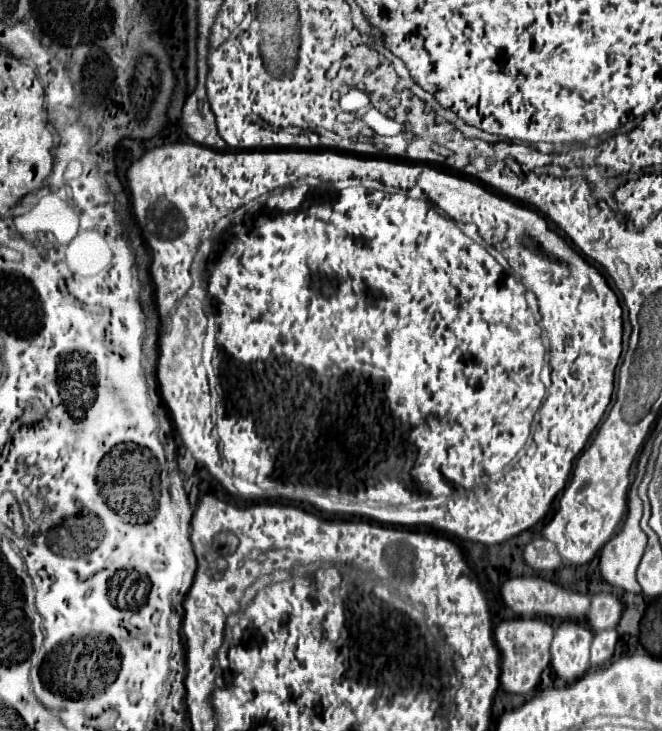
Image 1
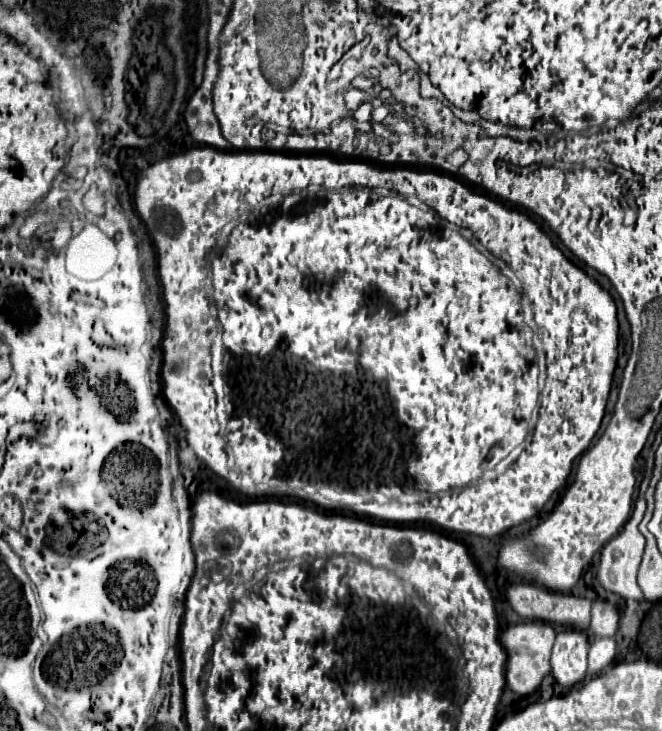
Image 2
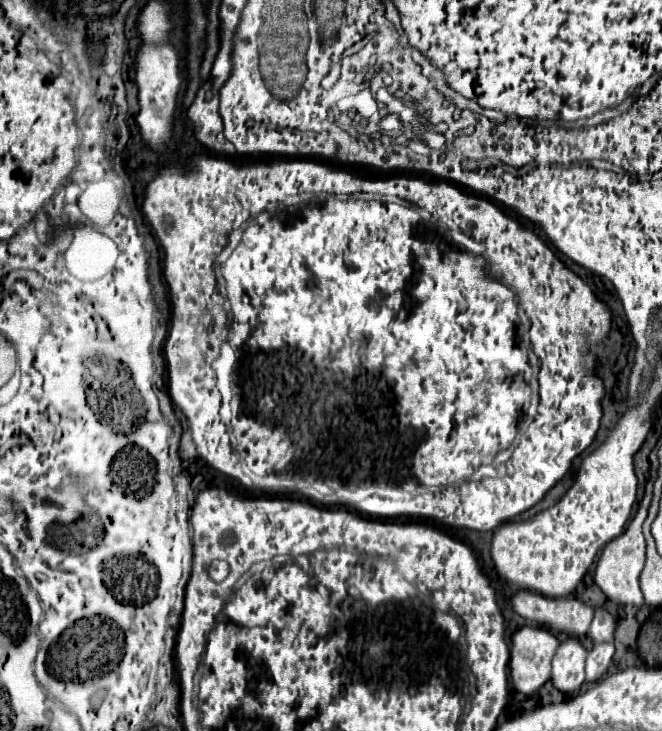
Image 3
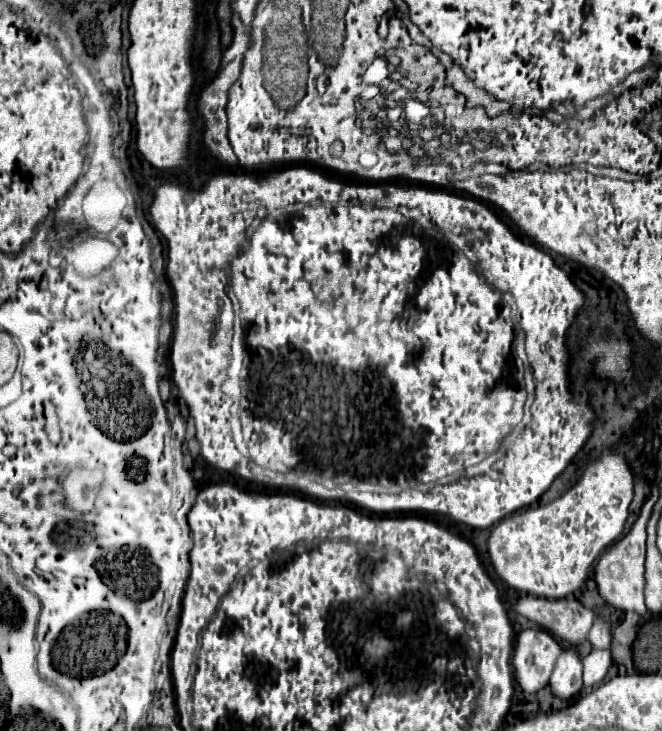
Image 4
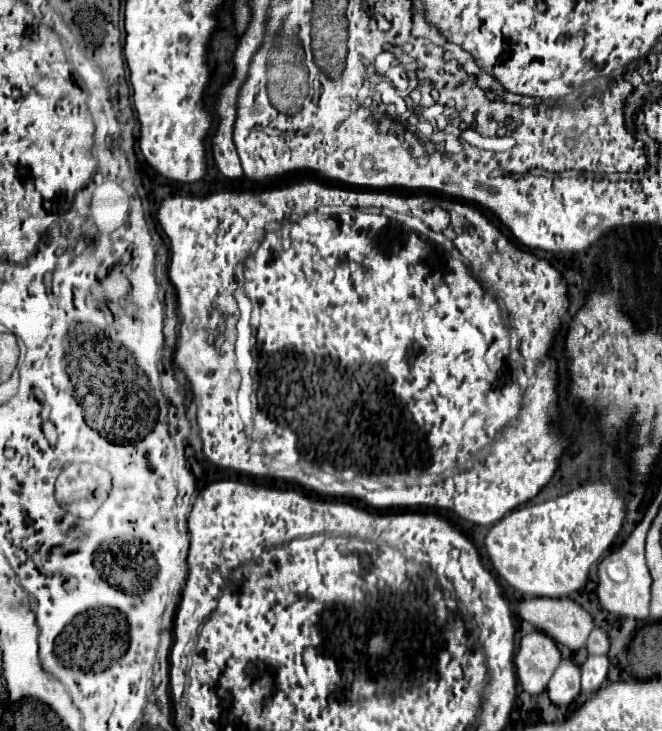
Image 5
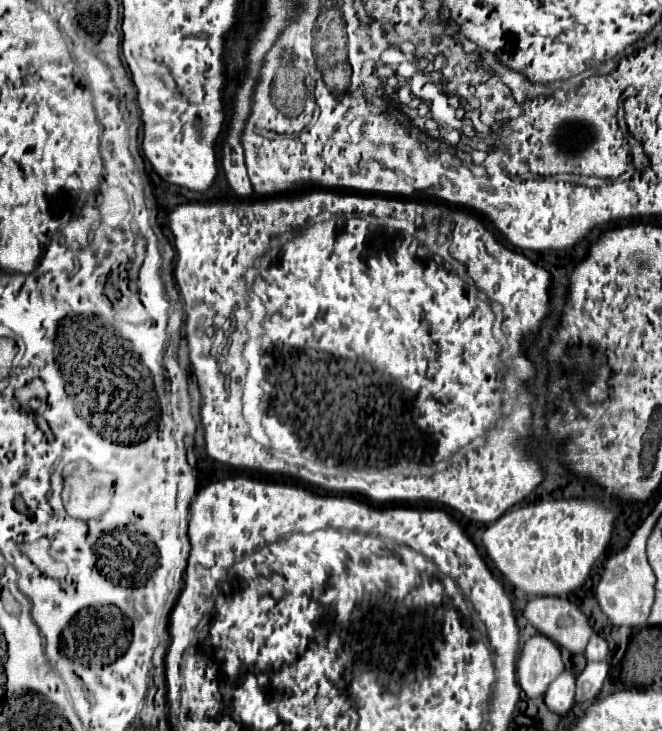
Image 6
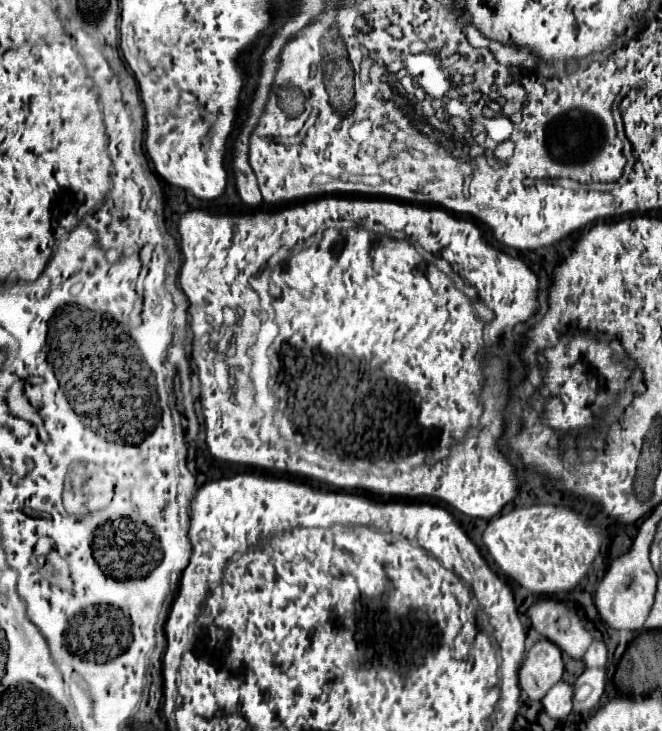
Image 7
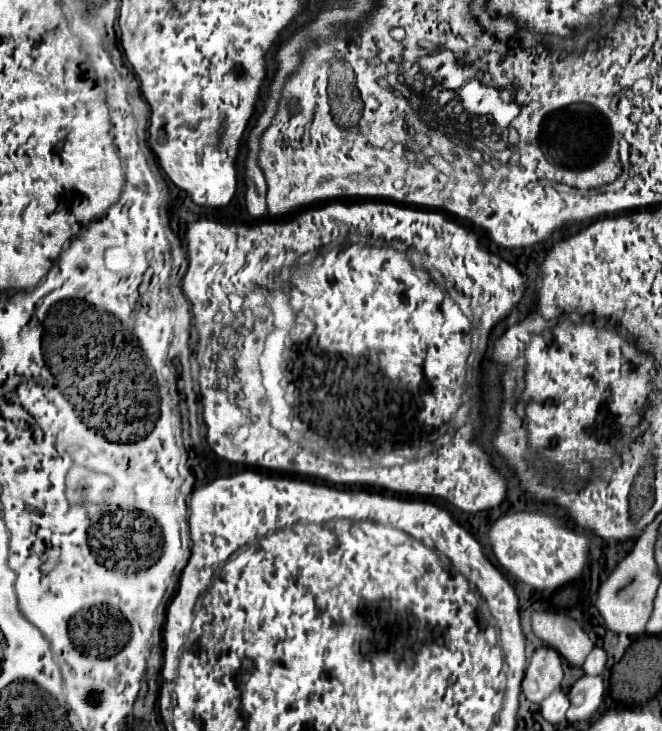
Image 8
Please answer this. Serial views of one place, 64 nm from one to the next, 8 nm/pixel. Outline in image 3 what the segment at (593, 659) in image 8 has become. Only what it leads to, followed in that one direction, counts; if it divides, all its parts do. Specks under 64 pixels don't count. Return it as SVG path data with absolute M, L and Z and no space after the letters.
M596 608L588 636L592 636L594 642L610 642L614 638L614 630L616 618L606 608Z

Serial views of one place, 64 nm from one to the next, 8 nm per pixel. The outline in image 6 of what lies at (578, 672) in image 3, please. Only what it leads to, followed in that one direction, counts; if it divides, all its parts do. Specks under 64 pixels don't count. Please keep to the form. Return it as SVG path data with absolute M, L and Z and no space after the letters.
M564 670L546 690L544 700L548 708L556 714L566 714L572 704L574 704L574 694L576 694L576 674L570 670Z

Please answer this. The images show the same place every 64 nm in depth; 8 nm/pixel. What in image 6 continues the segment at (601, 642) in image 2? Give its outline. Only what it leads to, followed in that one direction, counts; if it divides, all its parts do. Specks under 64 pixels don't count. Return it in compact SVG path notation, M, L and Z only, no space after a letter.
M602 660L602 662L588 662L586 668L582 670L582 674L576 680L576 686L578 686L576 702L592 700L600 692L606 674L608 674L606 660Z

